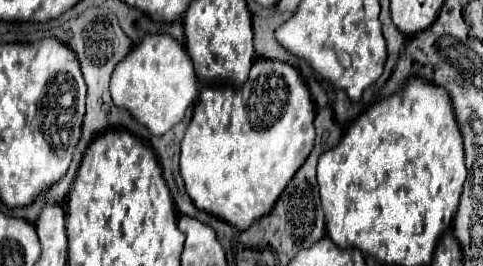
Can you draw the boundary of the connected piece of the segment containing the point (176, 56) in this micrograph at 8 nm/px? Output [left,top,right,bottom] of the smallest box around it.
[110,34,198,136]

